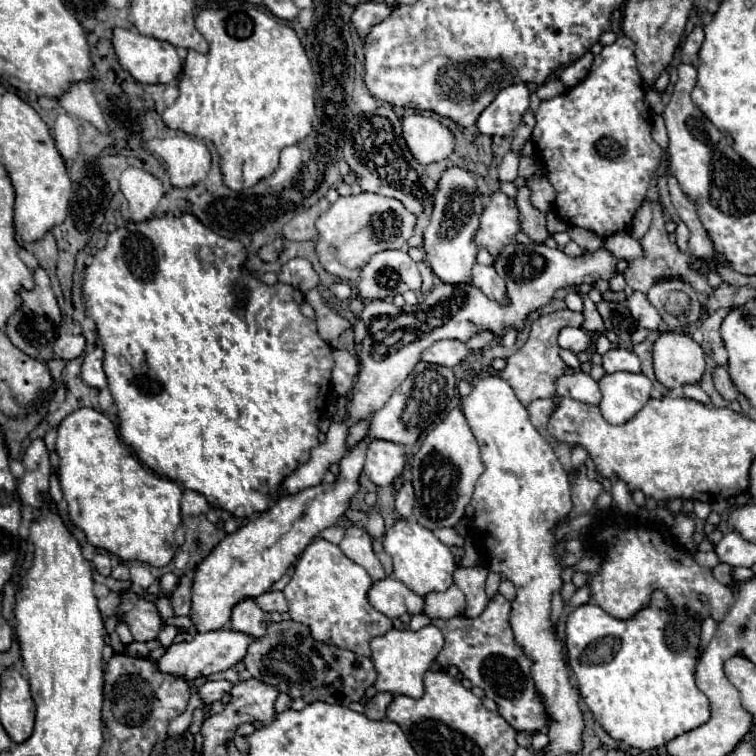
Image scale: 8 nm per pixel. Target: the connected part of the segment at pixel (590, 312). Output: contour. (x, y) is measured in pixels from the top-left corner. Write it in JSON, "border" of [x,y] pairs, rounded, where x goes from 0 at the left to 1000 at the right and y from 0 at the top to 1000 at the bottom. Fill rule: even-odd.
{"border":[[[766,388],[766,390],[771,393],[771,401],[774,401],[774,409],[771,409],[771,414],[774,414],[774,427],[771,427],[771,433],[774,433],[776,438],[790,438],[790,440],[800,438],[800,430],[795,427],[795,419],[792,419],[792,414],[790,414],[790,409],[787,409],[787,401],[784,401],[776,390],[771,390],[771,388]]]}

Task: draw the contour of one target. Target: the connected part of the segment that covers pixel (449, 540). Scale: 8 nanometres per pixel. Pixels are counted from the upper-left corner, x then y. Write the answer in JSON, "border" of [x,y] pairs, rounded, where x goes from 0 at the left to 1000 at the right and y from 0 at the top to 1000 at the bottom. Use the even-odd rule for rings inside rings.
{"border":[[[586,697],[586,700],[575,700],[573,702],[589,721],[604,721],[604,724],[612,724],[612,718],[615,718],[615,713],[602,702],[602,700],[597,700],[597,697]]]}

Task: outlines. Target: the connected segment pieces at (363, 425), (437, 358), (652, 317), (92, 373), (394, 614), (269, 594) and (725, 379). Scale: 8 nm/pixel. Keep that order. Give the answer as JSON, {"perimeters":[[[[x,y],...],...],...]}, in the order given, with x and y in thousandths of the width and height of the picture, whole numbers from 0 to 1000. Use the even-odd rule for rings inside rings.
{"perimeters":[[[[475,557],[472,562],[464,565],[464,573],[462,573],[462,581],[459,581],[459,589],[467,591],[470,586],[475,586],[480,578],[485,578],[485,567],[488,567],[488,557]]],[[[591,448],[591,451],[578,451],[567,462],[562,462],[557,478],[589,483],[589,485],[602,485],[618,470],[620,470],[620,462],[615,459],[615,454],[602,451],[602,448]]],[[[840,385],[840,388],[829,396],[829,403],[832,403],[835,417],[837,417],[851,433],[856,433],[858,438],[869,438],[869,435],[872,435],[872,430],[874,430],[874,417],[872,417],[872,411],[858,401],[858,396],[856,396],[853,388]]],[[[126,459],[123,464],[118,464],[112,470],[110,485],[107,485],[107,501],[110,507],[115,507],[118,512],[126,515],[139,515],[142,512],[142,499],[136,493],[136,462]]],[[[520,763],[496,769],[485,784],[485,792],[499,808],[509,811],[517,819],[528,819],[533,811],[552,813],[560,808],[560,790],[554,790]]],[[[351,782],[337,795],[348,808],[369,808],[369,811],[380,808],[380,795],[372,782]]],[[[946,485],[943,507],[946,507],[946,515],[956,522],[956,528],[962,528],[962,530],[972,530],[975,528],[978,520],[975,520],[975,512],[970,509],[967,499],[964,499],[962,485]]]]}

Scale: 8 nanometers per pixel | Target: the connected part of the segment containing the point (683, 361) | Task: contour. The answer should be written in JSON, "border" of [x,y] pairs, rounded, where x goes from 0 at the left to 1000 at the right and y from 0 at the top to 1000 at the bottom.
{"border":[[[874,438],[864,454],[866,499],[882,515],[922,507],[933,488],[933,467],[903,438]]]}

